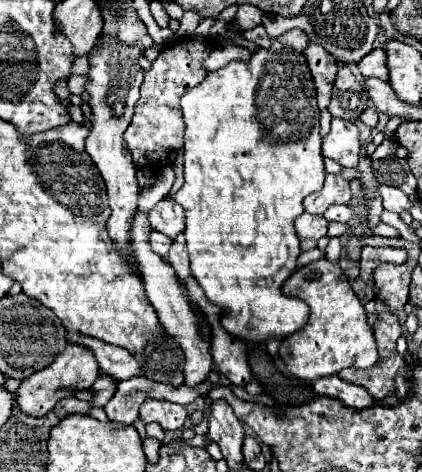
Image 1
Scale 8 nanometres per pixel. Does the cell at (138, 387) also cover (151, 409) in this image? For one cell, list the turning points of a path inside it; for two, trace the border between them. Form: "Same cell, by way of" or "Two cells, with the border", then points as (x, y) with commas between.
Two cells, with the border (139, 417), (140, 406), (146, 400), (149, 399), (168, 400), (169, 402), (173, 402), (173, 404), (181, 404), (181, 406), (186, 407)

